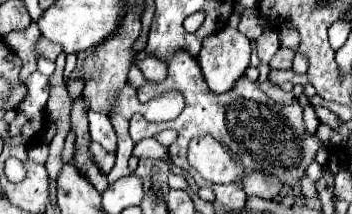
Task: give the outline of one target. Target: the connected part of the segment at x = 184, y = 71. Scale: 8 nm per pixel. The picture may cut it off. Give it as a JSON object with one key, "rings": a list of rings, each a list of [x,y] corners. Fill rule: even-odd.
{"rings":[[[175,51],[175,55],[167,61],[169,73],[167,79],[161,83],[147,81],[143,87],[137,89],[137,97],[141,103],[149,101],[151,97],[159,95],[161,91],[179,89],[185,95],[185,109],[175,121],[169,123],[149,123],[143,115],[131,117],[131,139],[139,143],[141,139],[151,137],[151,131],[163,131],[163,129],[175,129],[179,135],[169,147],[171,161],[189,171],[197,185],[209,187],[209,181],[205,181],[189,163],[187,163],[187,143],[197,135],[213,135],[221,145],[225,145],[247,169],[251,171],[263,171],[277,175],[285,185],[299,183],[299,177],[305,173],[305,169],[313,163],[317,149],[321,147],[319,139],[315,135],[307,135],[303,129],[303,109],[299,103],[295,105],[277,105],[273,103],[255,83],[251,83],[247,77],[241,77],[239,83],[231,89],[231,93],[215,95],[209,91],[201,67],[197,59],[187,51]]]}

